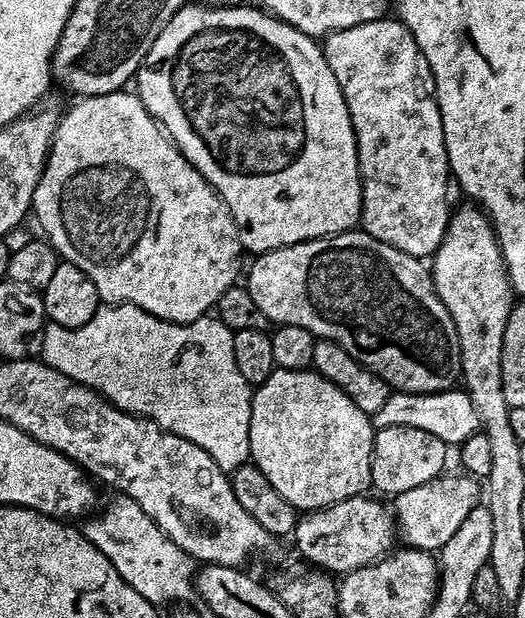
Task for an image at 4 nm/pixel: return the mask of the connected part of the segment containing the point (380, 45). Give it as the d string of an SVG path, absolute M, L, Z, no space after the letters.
M385 17L366 21L366 25L354 25L354 29L342 29L327 36L322 43L326 65L330 65L330 73L338 81L342 89L342 97L346 101L346 109L350 113L350 121L356 134L356 152L358 153L358 165L360 166L360 184L362 185L362 209L360 210L360 223L362 230L370 237L382 241L386 245L394 245L394 249L402 249L402 253L410 253L415 259L427 260L436 254L438 245L442 245L444 234L448 228L450 218L450 204L446 199L447 181L450 178L448 170L448 154L446 153L446 141L442 133L442 117L440 116L440 106L436 104L435 98L431 94L424 95L420 88L420 67L422 71L422 56L416 47L414 37L410 29L395 17Z

